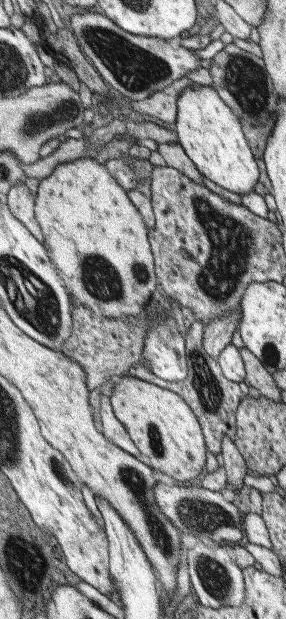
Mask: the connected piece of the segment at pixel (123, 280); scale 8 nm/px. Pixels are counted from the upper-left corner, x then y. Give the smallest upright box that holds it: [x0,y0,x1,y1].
[35,158,161,317]

